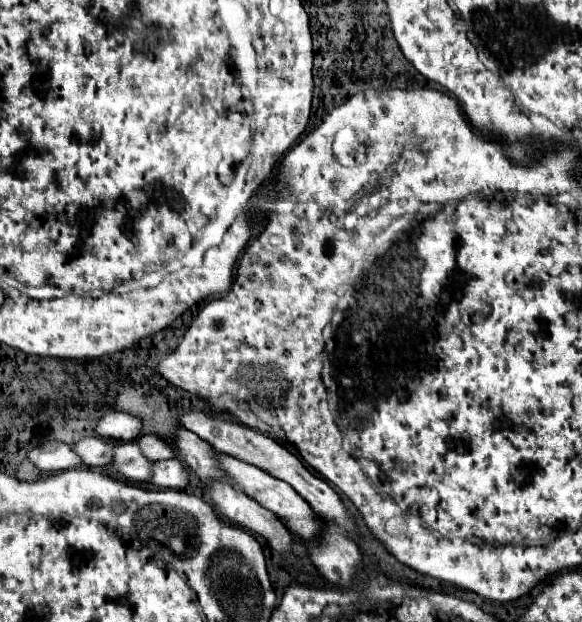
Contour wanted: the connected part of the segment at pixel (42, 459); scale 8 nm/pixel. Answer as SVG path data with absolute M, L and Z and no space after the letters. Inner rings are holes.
M46 441L38 447L34 447L28 453L28 459L42 471L42 473L54 473L64 471L80 465L80 457L70 449L70 445L60 441Z

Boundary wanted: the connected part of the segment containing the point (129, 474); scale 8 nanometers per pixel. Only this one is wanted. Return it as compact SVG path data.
M120 443L114 447L112 467L120 475L124 475L128 481L148 481L152 473L152 461L148 461L138 445L132 443Z

